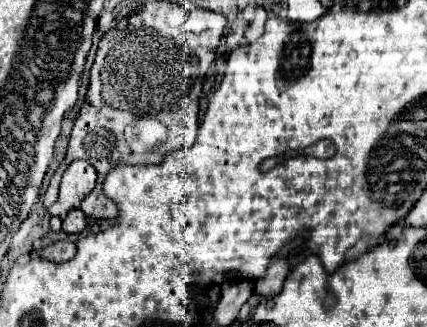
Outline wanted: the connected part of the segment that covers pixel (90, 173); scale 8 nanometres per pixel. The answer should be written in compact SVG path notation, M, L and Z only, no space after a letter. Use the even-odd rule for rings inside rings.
M82 159L73 161L62 176L58 202L52 204L48 212L52 216L64 218L70 210L80 208L82 200L86 198L86 194L90 194L94 184L96 184L96 170Z

